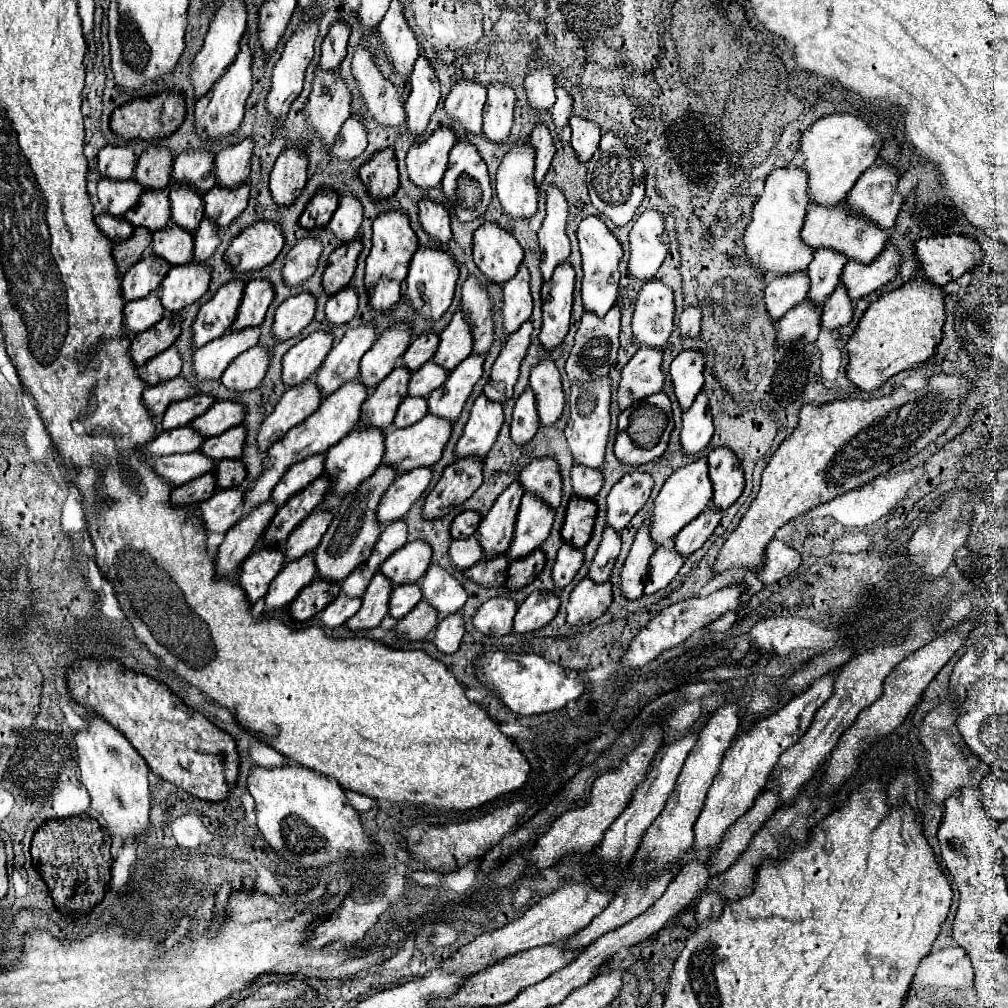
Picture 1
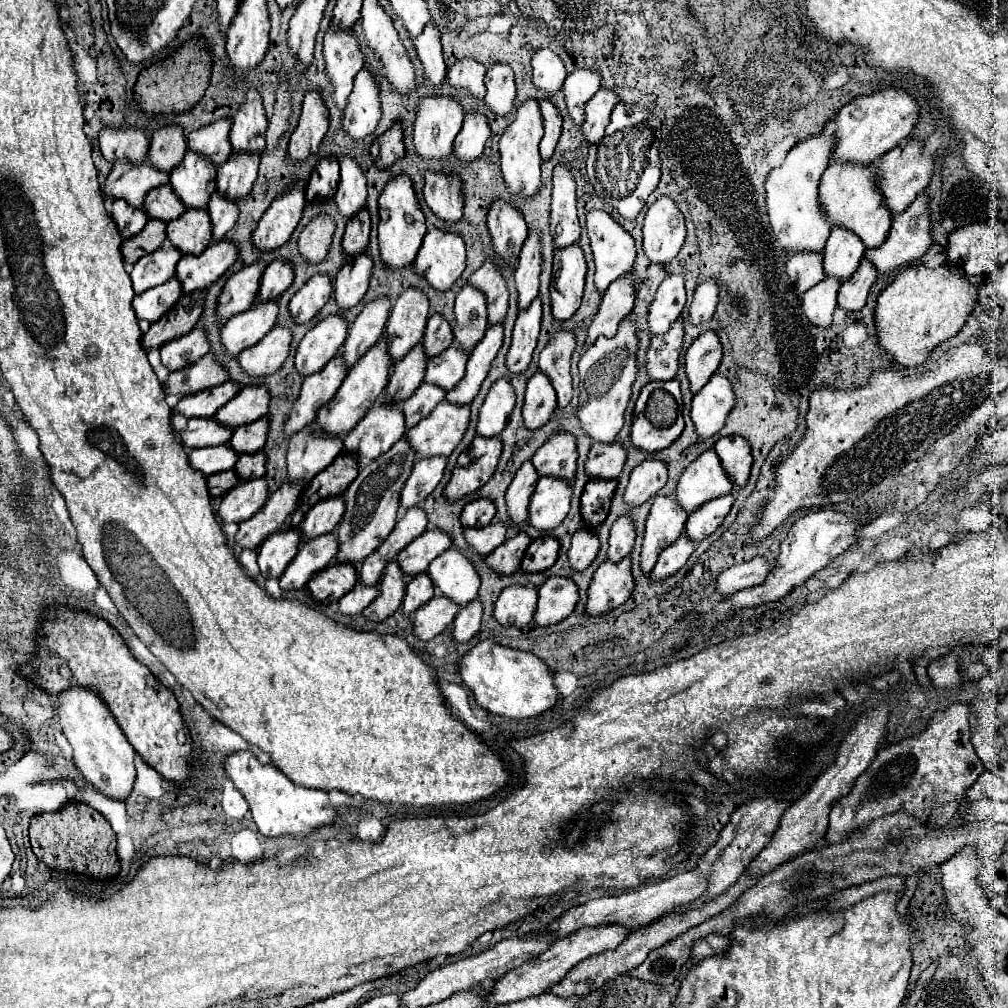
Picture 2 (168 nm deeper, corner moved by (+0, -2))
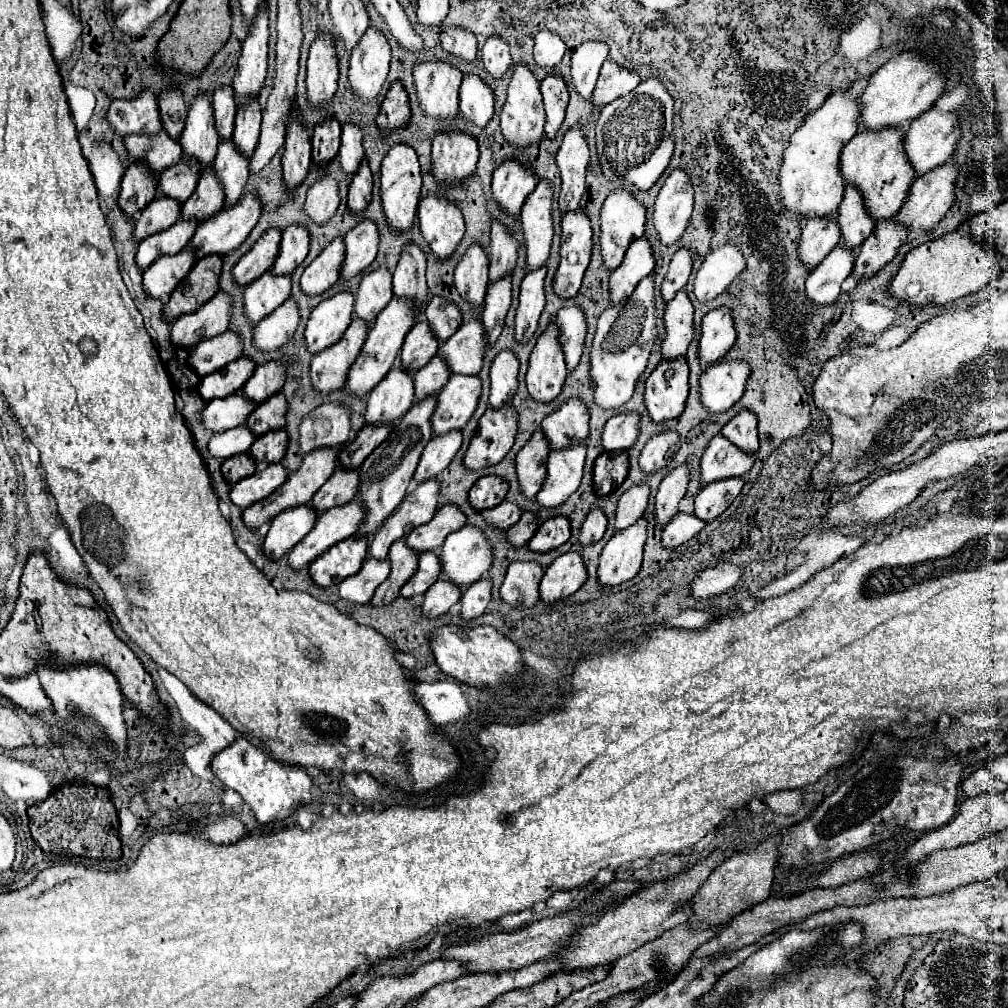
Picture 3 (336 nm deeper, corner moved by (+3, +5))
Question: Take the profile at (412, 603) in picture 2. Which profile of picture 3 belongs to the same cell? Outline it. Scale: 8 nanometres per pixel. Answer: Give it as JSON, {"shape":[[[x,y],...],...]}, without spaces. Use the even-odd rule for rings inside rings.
{"shape":[[[422,552],[418,556],[418,570],[404,584],[402,596],[410,598],[414,594],[424,594],[440,578],[440,562],[434,552]]]}

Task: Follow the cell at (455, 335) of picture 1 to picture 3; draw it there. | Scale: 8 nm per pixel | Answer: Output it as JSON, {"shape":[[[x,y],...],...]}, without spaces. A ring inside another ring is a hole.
{"shape":[[[474,244],[460,260],[454,272],[454,284],[458,294],[472,306],[482,306],[488,288],[488,256]]]}

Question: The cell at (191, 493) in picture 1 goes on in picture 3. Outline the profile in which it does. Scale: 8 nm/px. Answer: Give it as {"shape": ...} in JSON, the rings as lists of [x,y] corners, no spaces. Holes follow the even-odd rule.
{"shape":[[[240,454],[240,456],[228,458],[222,464],[222,474],[224,474],[224,480],[228,484],[236,484],[238,480],[254,474],[254,470],[256,470],[256,464],[248,454]]]}

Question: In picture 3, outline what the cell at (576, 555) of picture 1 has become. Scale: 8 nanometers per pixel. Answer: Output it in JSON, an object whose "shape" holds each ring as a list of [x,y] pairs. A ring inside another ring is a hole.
{"shape":[[[592,510],[592,512],[586,516],[586,520],[584,520],[582,528],[580,528],[580,536],[578,536],[580,542],[578,542],[578,544],[580,544],[580,546],[592,546],[594,542],[598,542],[598,540],[604,536],[606,524],[608,524],[606,516],[604,516],[600,510]]]}

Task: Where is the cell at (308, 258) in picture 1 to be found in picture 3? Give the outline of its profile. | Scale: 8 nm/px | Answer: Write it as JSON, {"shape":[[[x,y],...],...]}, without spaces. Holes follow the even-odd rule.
{"shape":[[[324,176],[308,190],[308,196],[304,202],[304,212],[310,216],[310,220],[314,224],[322,226],[336,214],[338,204],[340,204],[338,186],[332,178]]]}

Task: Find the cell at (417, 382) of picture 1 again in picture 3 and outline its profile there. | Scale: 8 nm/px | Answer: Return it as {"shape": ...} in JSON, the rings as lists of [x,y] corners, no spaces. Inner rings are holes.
{"shape":[[[470,320],[466,324],[462,324],[458,328],[458,332],[454,336],[450,336],[438,348],[438,356],[444,358],[444,362],[448,364],[450,372],[452,374],[466,374],[466,376],[476,376],[480,372],[484,352],[486,352],[486,338],[484,338],[484,330],[482,330],[482,322],[480,320]]]}

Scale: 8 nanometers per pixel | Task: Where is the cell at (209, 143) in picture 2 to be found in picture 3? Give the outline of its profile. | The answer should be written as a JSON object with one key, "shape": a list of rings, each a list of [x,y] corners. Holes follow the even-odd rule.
{"shape":[[[224,86],[212,94],[212,110],[220,140],[230,140],[234,132],[234,116],[236,116],[236,102],[230,86]]]}

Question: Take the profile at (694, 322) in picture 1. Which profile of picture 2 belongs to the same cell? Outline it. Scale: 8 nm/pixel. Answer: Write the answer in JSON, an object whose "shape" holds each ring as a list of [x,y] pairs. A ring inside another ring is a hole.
{"shape":[[[707,279],[697,285],[693,303],[689,307],[689,317],[693,325],[705,323],[713,317],[719,303],[719,283],[715,279]]]}

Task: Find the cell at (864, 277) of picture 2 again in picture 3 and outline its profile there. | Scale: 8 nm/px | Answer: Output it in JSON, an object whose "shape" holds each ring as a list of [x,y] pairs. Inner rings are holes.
{"shape":[[[894,220],[878,222],[878,226],[874,226],[874,232],[860,246],[860,254],[854,262],[852,276],[856,280],[872,278],[884,264],[888,264],[896,256],[900,244],[906,238],[908,230],[896,226]]]}

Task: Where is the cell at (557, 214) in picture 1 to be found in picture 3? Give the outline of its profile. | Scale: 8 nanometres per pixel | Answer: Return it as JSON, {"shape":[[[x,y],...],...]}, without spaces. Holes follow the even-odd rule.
{"shape":[[[580,126],[570,128],[564,134],[562,146],[556,156],[556,164],[562,178],[562,190],[558,200],[558,206],[562,212],[578,210],[580,198],[584,194],[584,174],[586,174],[588,158],[590,158],[590,152],[588,152],[584,134],[580,132]]]}

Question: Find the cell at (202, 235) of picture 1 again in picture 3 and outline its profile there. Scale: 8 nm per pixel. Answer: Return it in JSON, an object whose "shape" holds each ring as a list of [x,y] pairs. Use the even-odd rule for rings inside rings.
{"shape":[[[232,140],[220,142],[218,154],[214,160],[214,172],[224,190],[226,208],[234,206],[242,196],[248,180],[248,160],[236,150]]]}

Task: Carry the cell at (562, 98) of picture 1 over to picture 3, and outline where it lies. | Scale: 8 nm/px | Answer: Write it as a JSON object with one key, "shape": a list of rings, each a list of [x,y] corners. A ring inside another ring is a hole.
{"shape":[[[584,42],[580,48],[572,54],[572,84],[578,90],[578,94],[586,100],[592,98],[592,90],[598,80],[598,72],[608,58],[608,46],[602,42]]]}

